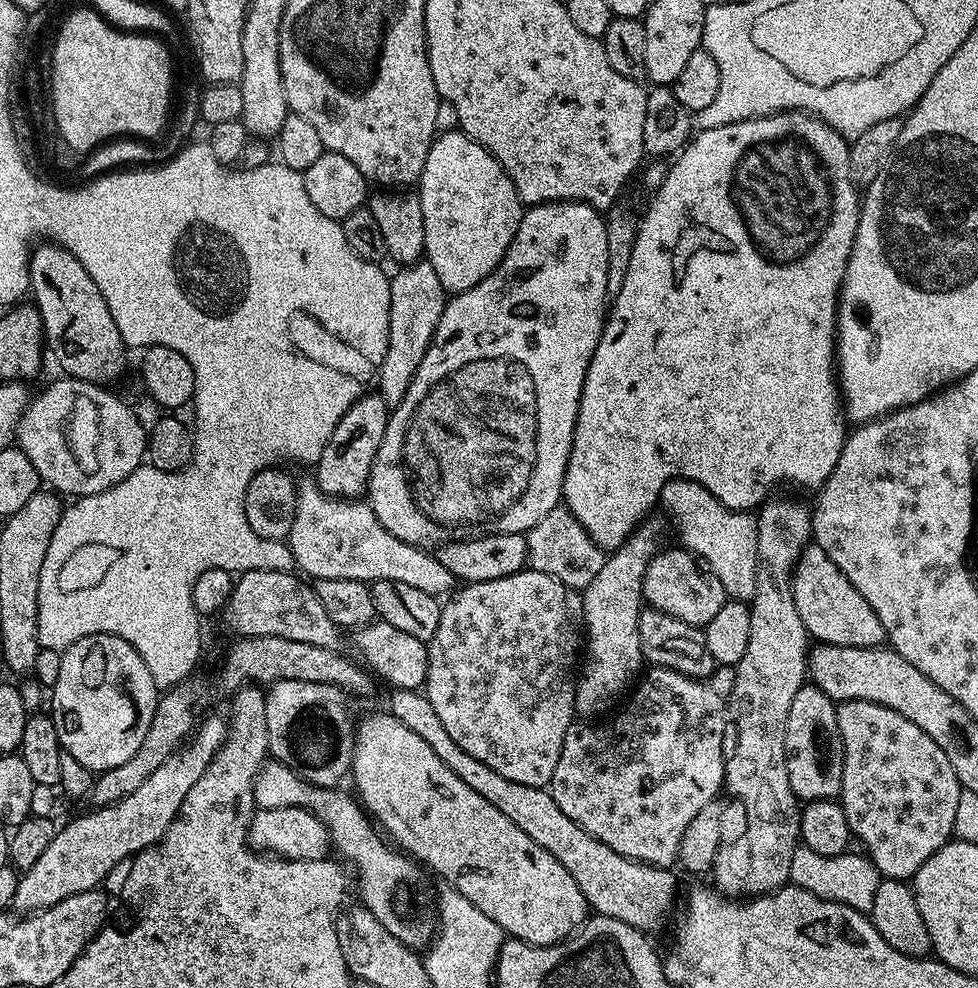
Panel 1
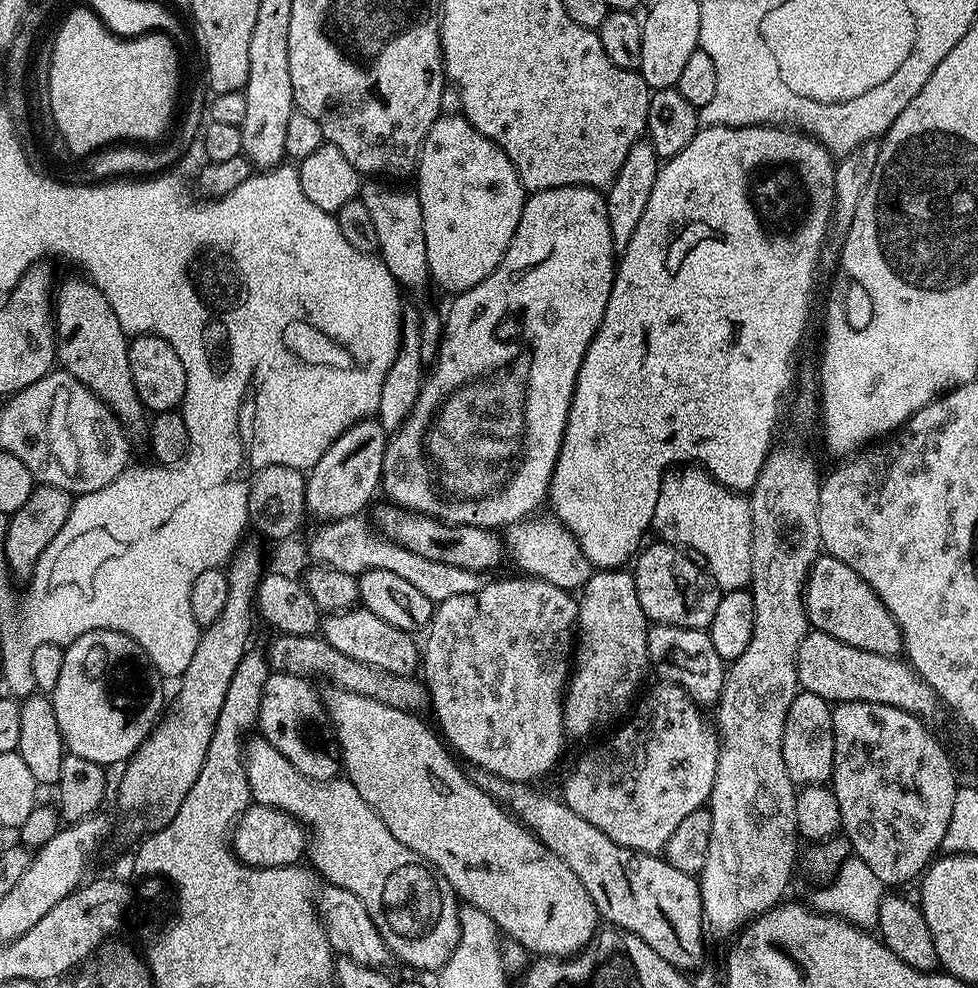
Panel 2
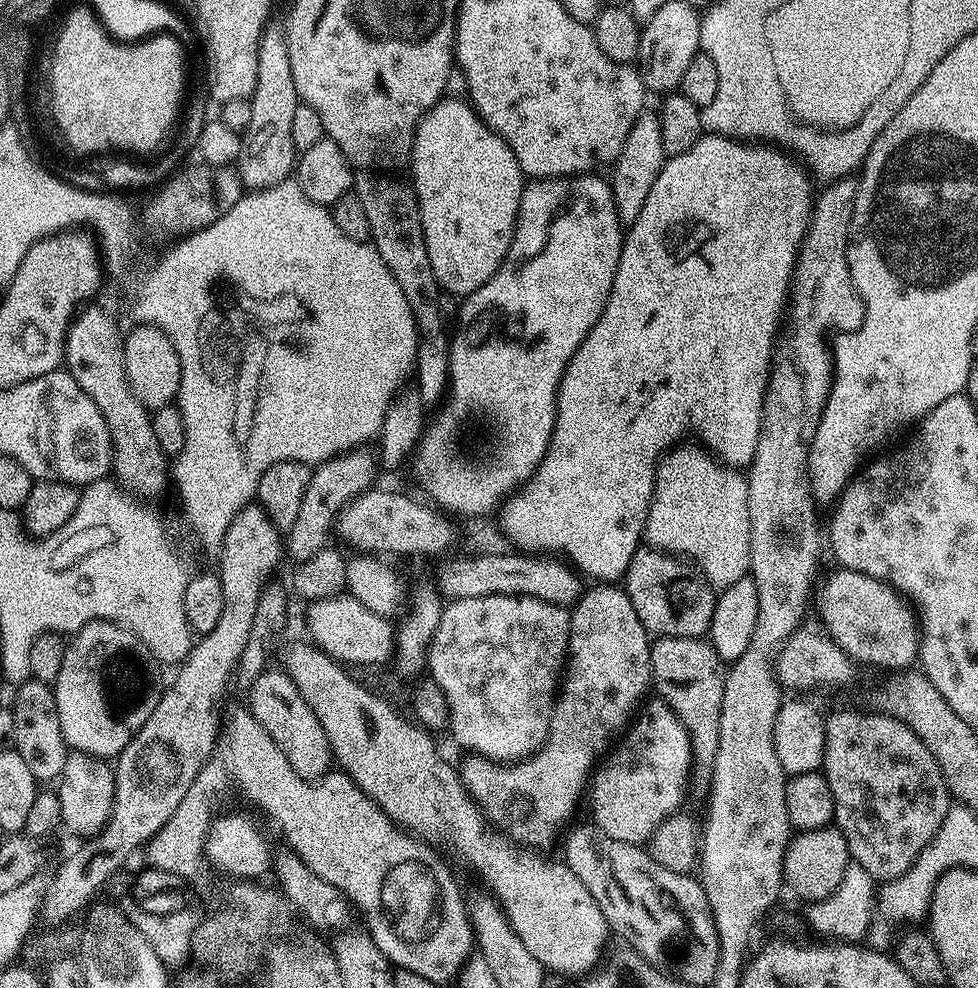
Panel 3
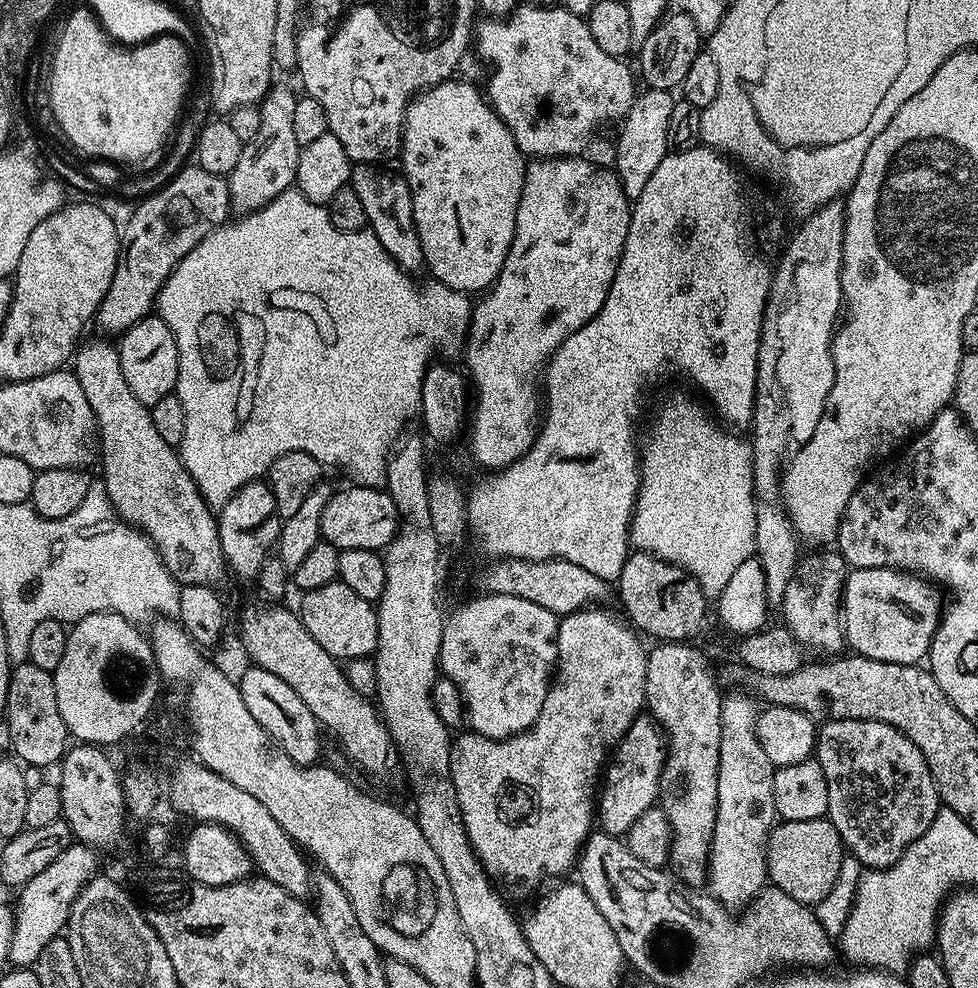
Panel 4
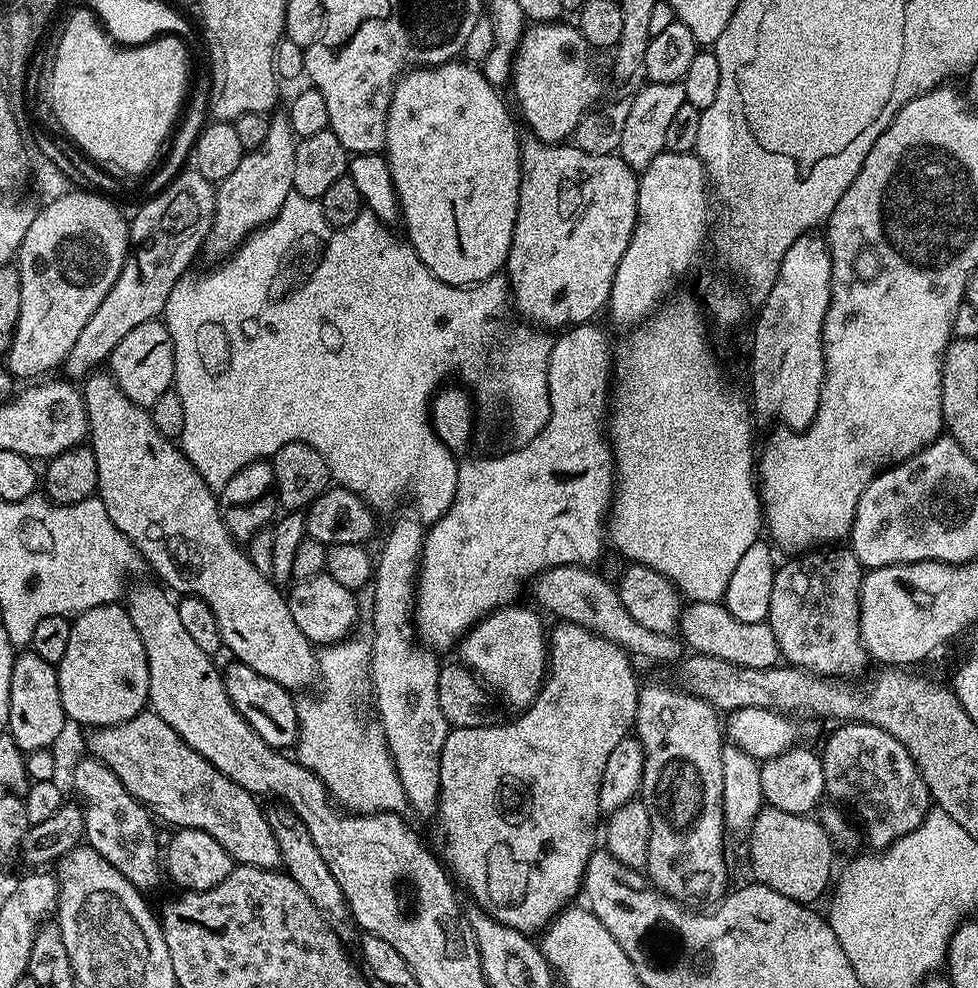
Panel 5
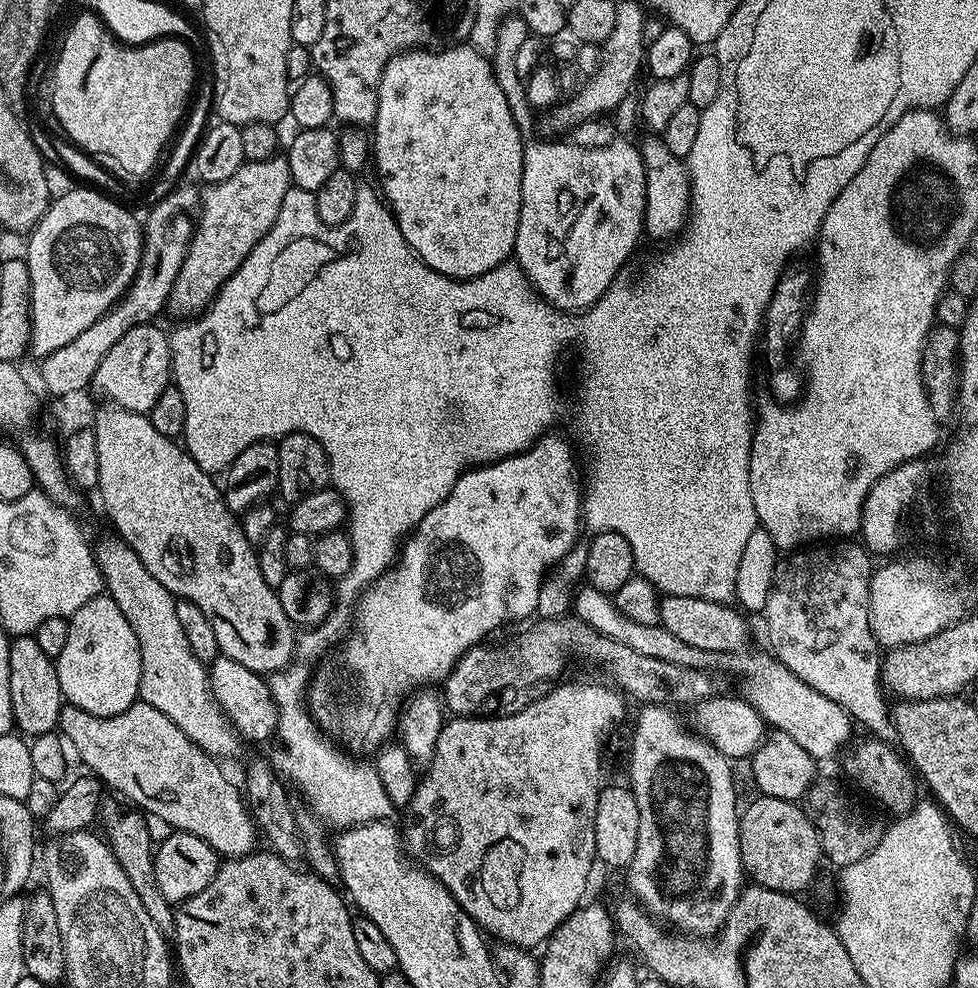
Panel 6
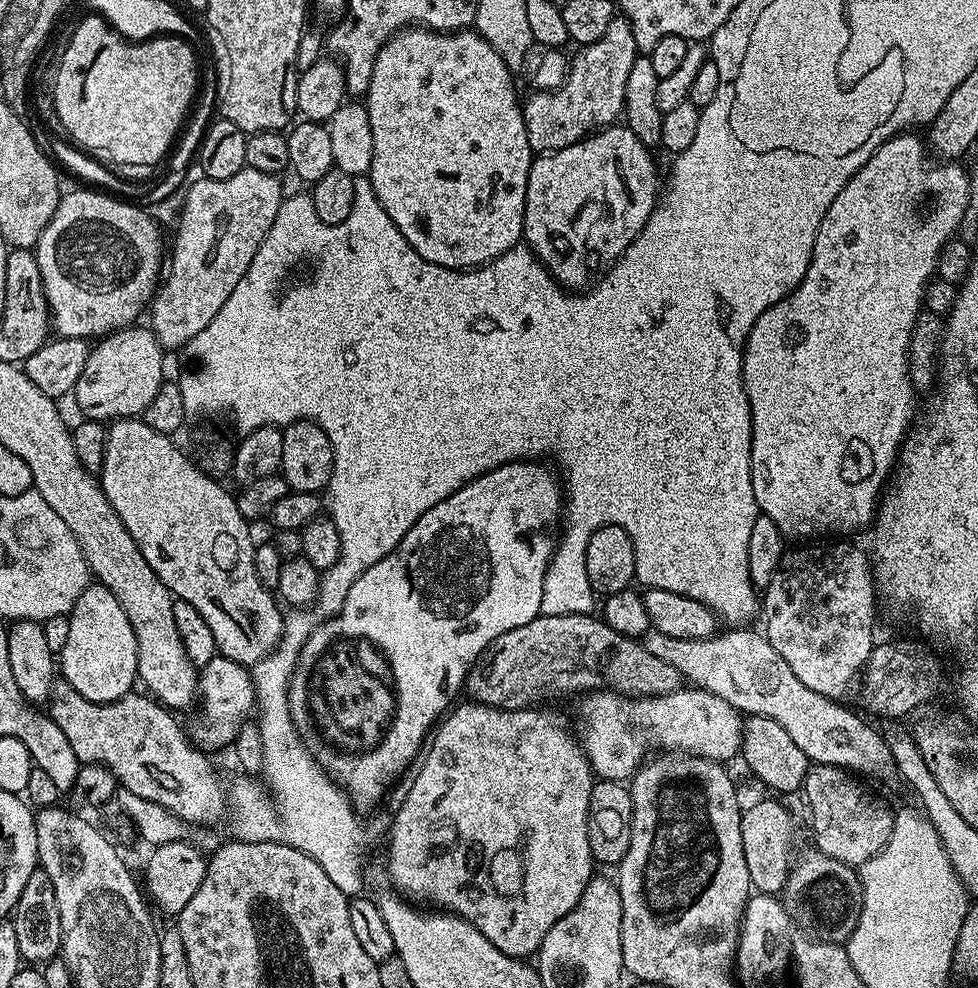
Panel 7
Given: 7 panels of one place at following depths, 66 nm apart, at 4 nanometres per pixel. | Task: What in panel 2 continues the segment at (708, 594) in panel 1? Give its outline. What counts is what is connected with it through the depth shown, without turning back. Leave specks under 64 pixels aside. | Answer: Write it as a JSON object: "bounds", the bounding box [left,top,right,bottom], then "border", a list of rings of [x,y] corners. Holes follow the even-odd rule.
{"bounds":[631,543,722,630],"border":[[[655,543],[649,548],[648,545],[641,547],[634,560],[636,568],[631,569],[634,586],[638,590],[638,602],[642,602],[645,616],[652,624],[707,630],[714,622],[722,589],[687,551],[675,544]]]}

